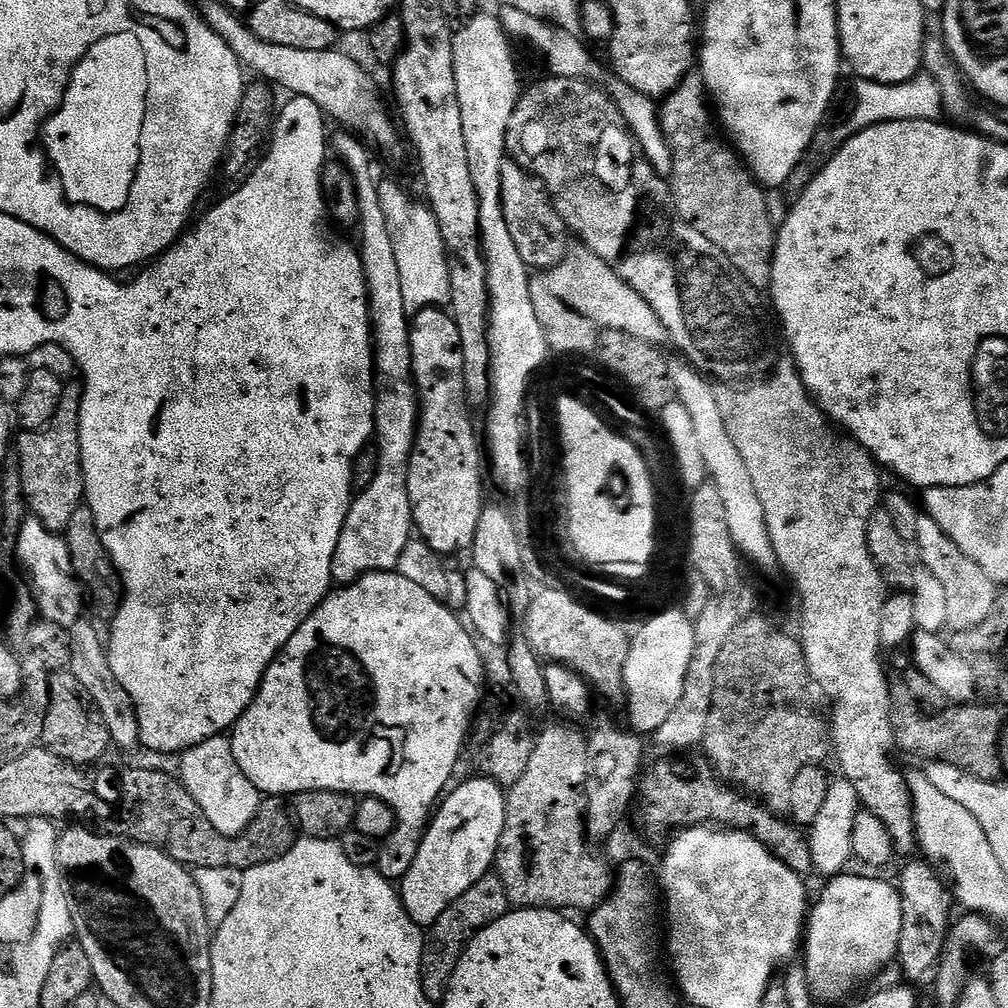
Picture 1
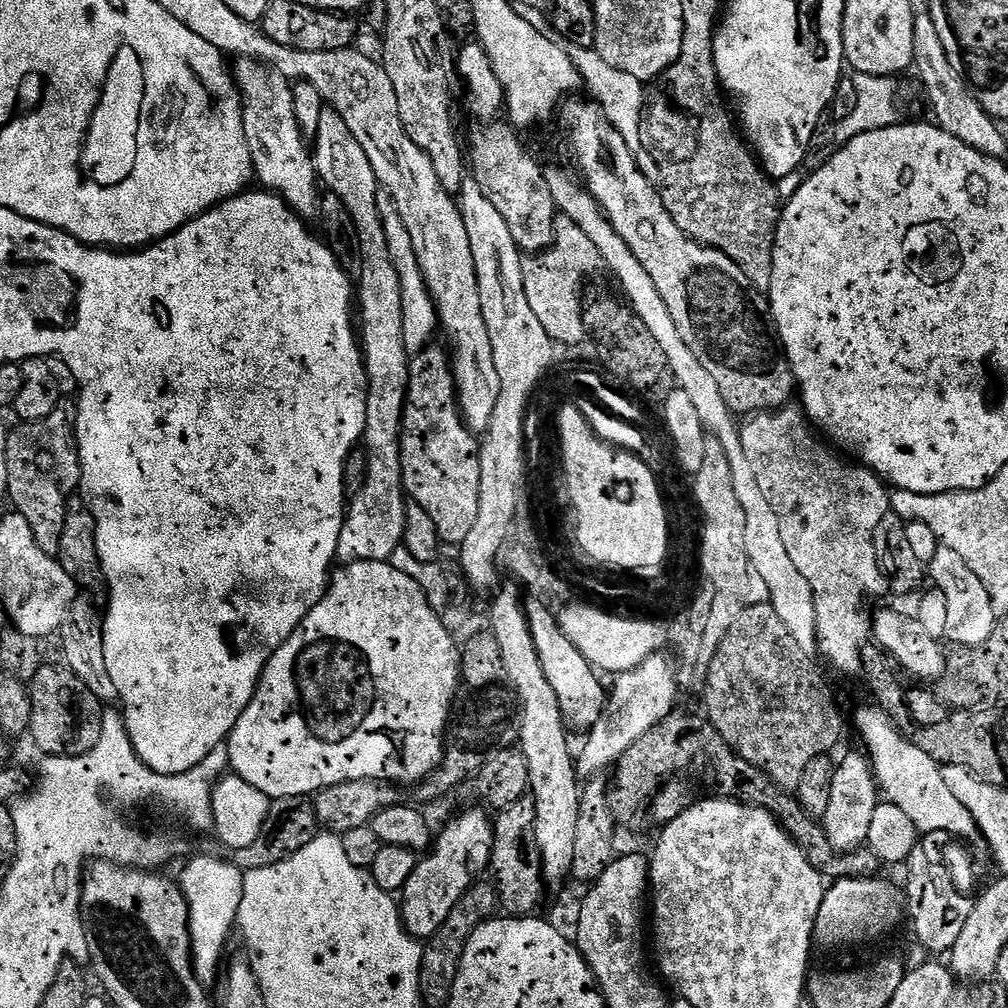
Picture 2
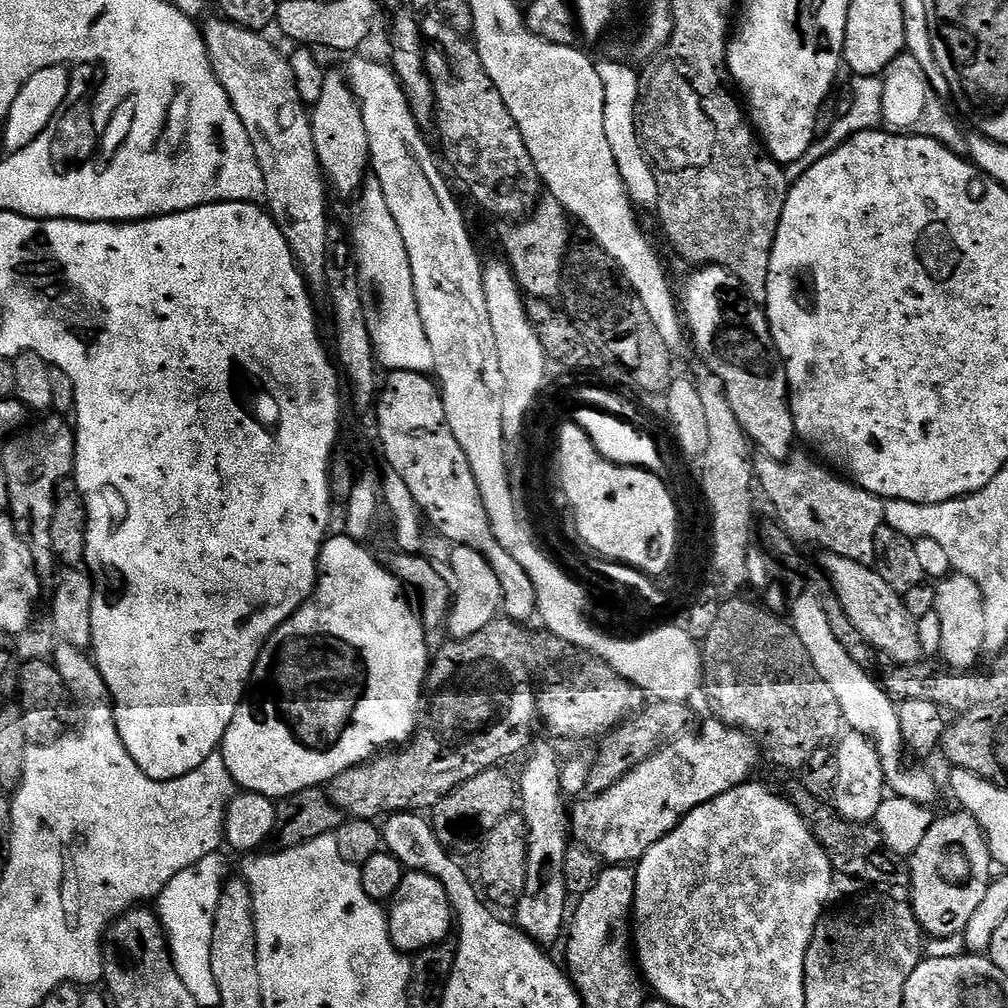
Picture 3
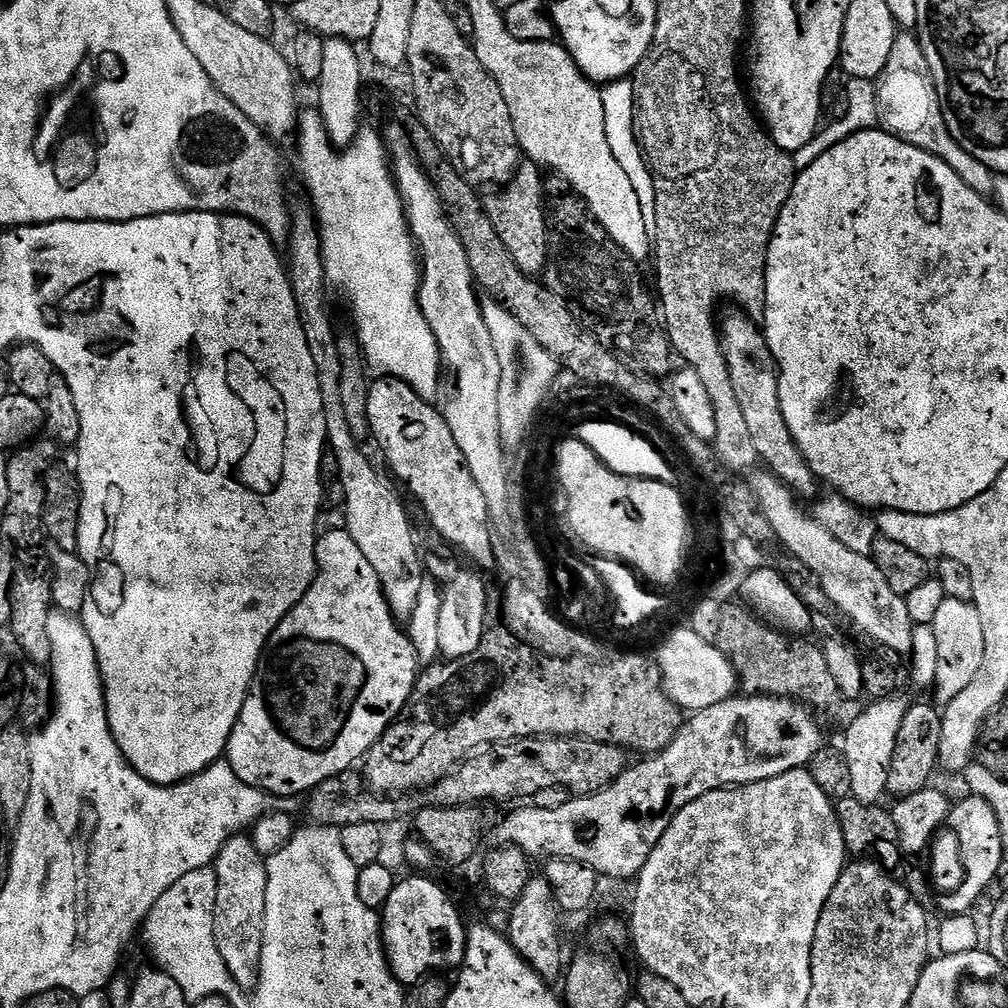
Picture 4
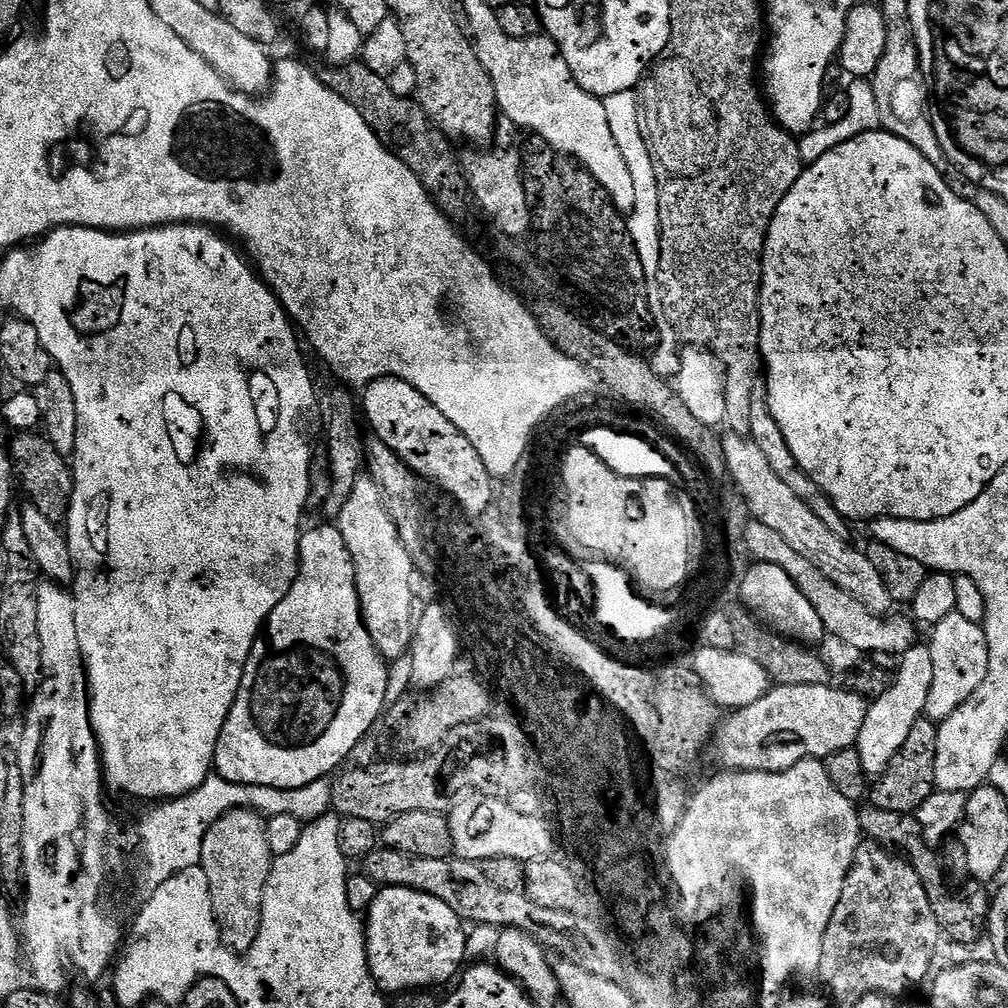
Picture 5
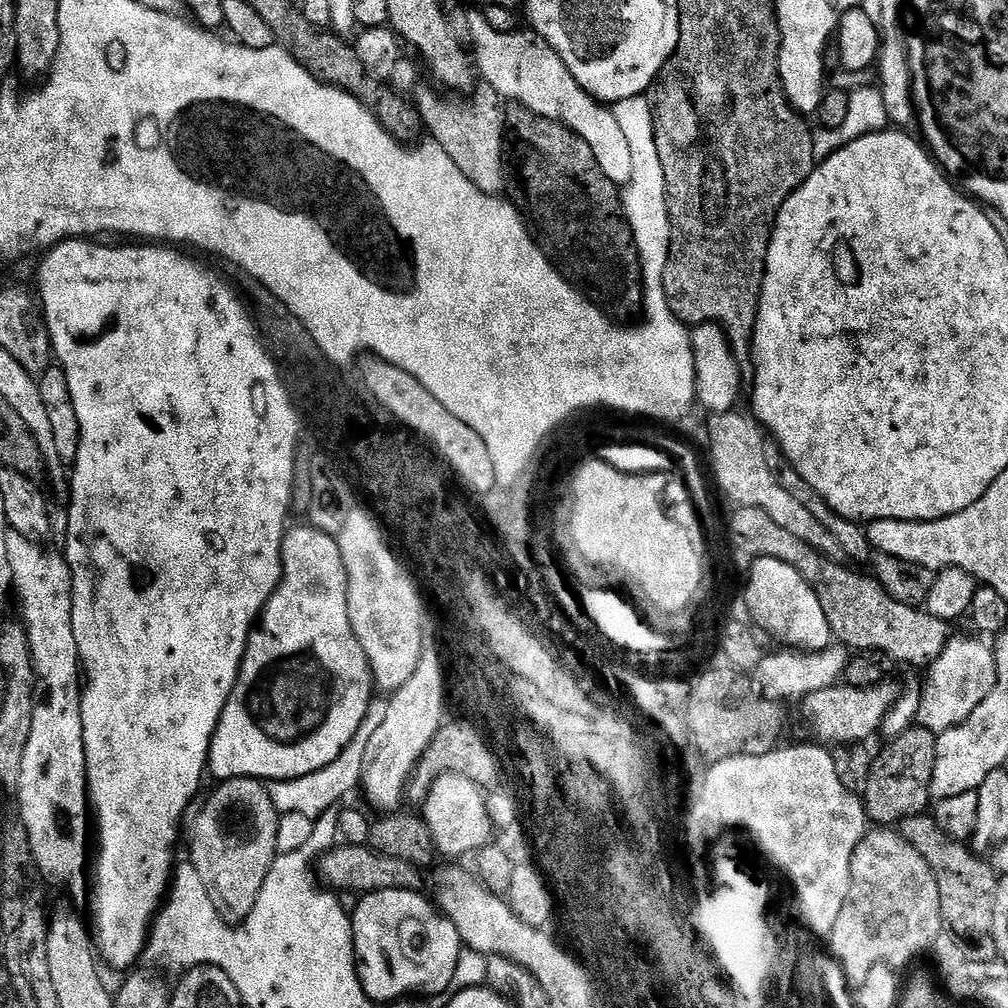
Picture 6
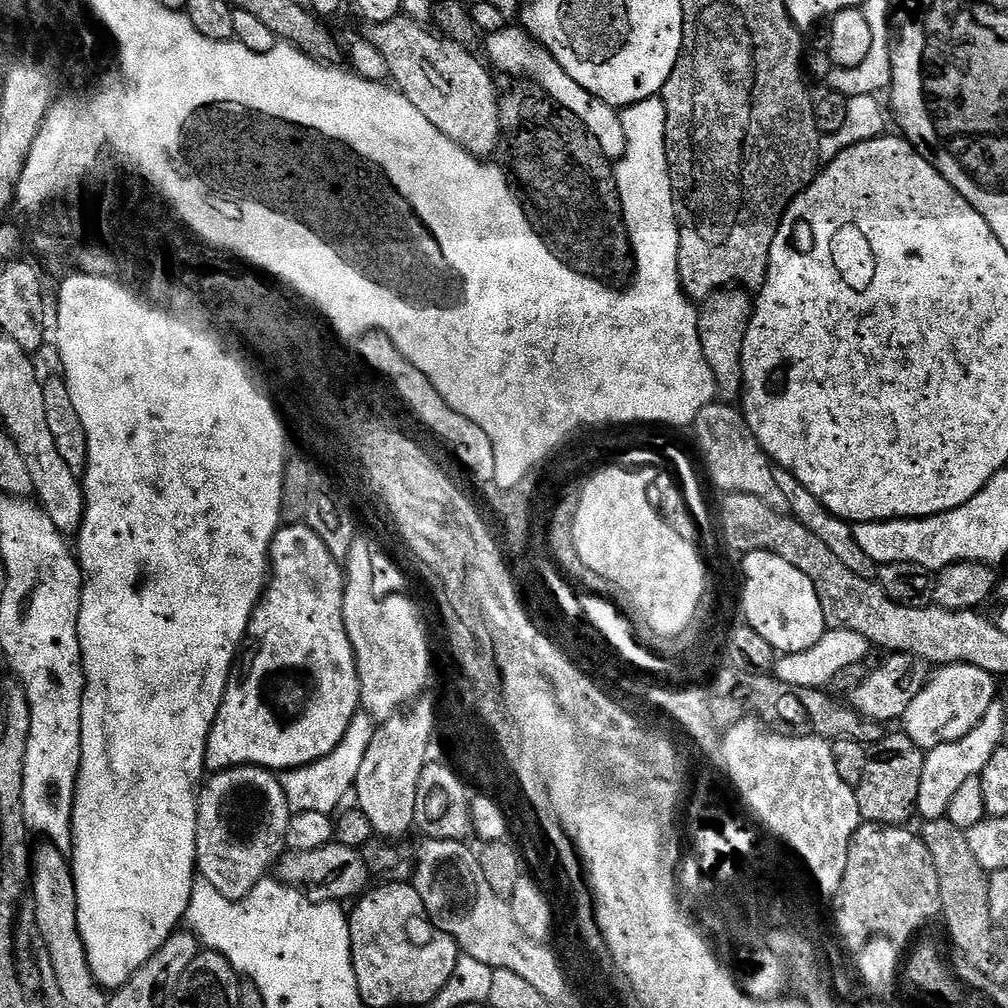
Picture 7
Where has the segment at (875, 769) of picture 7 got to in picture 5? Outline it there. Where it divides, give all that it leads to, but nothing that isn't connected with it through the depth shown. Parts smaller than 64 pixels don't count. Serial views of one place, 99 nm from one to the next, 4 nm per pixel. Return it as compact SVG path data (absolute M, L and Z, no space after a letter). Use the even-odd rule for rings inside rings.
M921 718L918 722L914 722L914 727L910 730L906 742L902 742L902 750L898 750L898 754L894 754L894 758L890 758L890 766L886 766L884 773L871 785L871 803L882 810L915 813L916 808L922 806L922 802L926 802L926 798L930 798L932 792L937 791L937 786L934 782L934 754L938 754L937 721Z

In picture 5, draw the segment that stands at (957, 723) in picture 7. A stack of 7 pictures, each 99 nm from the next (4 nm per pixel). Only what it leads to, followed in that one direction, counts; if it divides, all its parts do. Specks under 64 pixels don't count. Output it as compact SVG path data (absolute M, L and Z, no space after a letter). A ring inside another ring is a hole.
M950 615L942 618L931 629L930 647L934 654L934 682L930 685L930 698L926 698L924 716L929 720L945 720L986 678L988 669L988 647L986 634L980 624L970 622L970 618Z

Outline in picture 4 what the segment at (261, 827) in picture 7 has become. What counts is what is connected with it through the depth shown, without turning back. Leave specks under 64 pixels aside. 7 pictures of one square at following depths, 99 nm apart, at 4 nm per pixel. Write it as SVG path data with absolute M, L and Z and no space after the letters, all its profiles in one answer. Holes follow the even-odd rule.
M251 835L231 836L216 855L217 896L214 902L213 932L230 978L237 989L253 989L260 980L260 959L266 922L266 886L268 865L254 846Z

